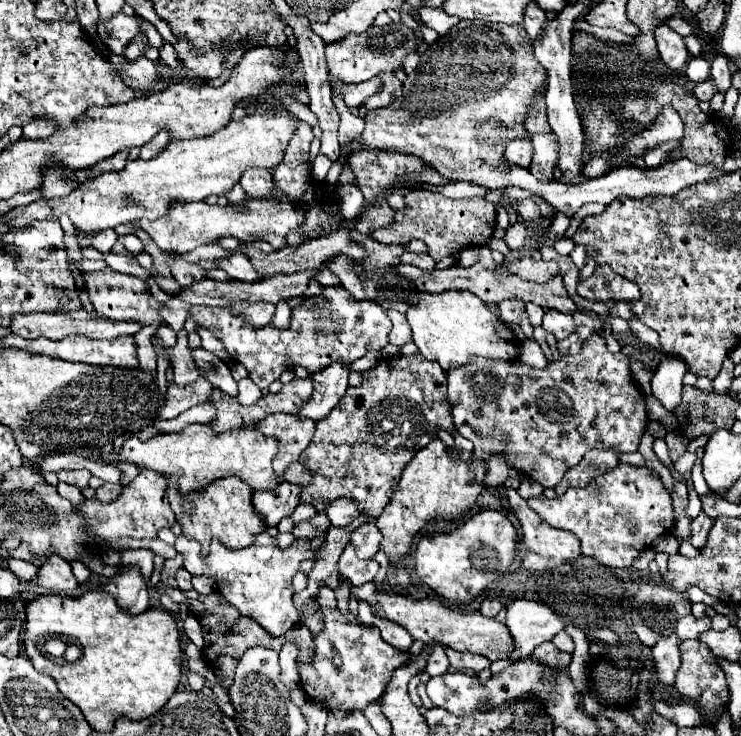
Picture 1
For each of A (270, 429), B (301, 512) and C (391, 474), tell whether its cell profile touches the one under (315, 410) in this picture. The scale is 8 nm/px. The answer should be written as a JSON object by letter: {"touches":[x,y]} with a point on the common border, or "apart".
{"A":{"touches":[305,418]},"B":"apart","C":{"touches":[333,408]}}

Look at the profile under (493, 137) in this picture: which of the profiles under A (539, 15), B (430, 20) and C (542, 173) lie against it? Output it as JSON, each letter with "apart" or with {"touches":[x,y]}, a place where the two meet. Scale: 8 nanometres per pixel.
{"A":{"touches":[526,31]},"B":{"touches":[450,29]},"C":{"touches":[537,177]}}

